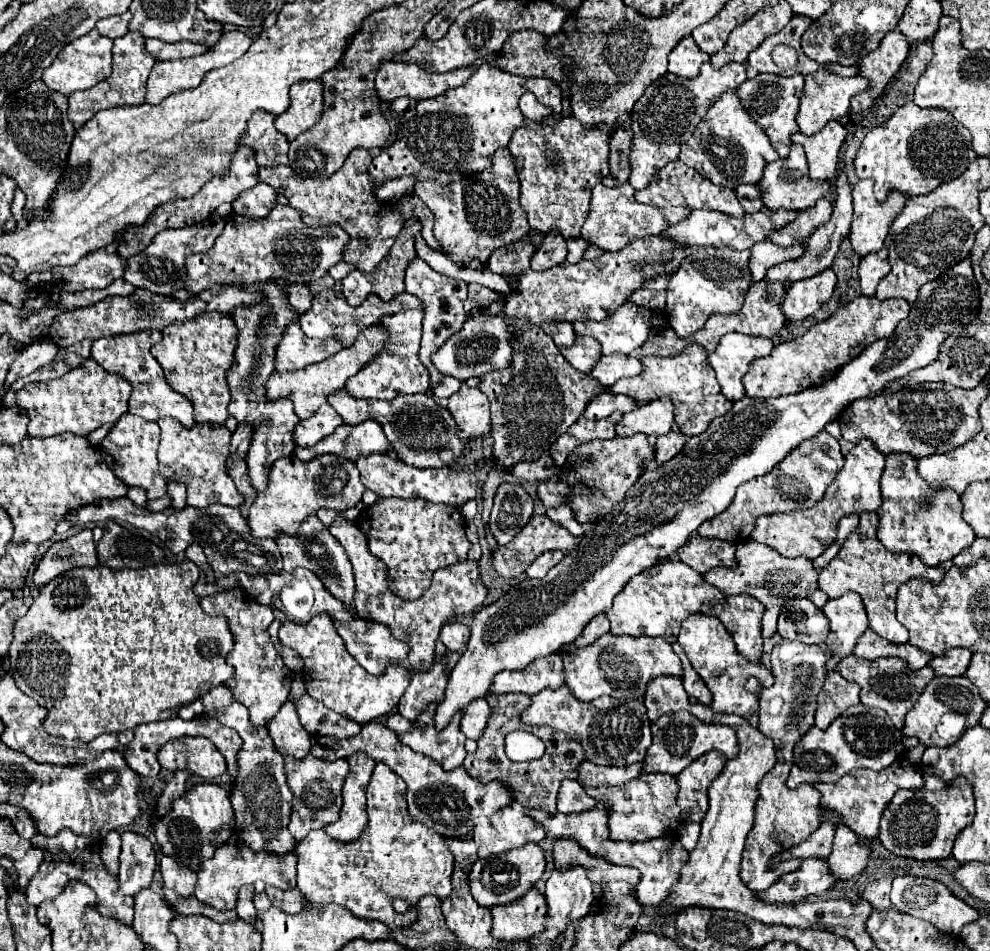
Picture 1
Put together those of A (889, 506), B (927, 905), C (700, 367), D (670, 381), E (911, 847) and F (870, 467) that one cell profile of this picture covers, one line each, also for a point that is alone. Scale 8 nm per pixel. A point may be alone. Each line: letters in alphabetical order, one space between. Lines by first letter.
A
B
C D
E
F

